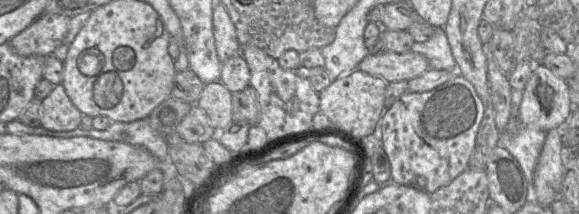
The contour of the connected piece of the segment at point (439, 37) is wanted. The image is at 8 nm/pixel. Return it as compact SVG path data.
M434 27L432 37L425 42L415 42L413 52L423 54L431 69L456 70L456 61L443 27Z

